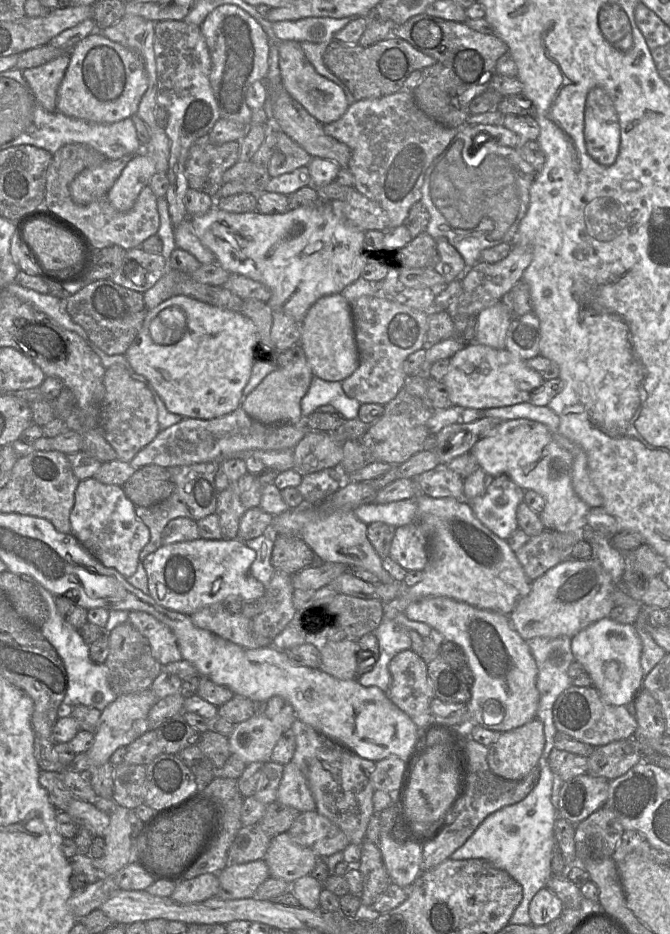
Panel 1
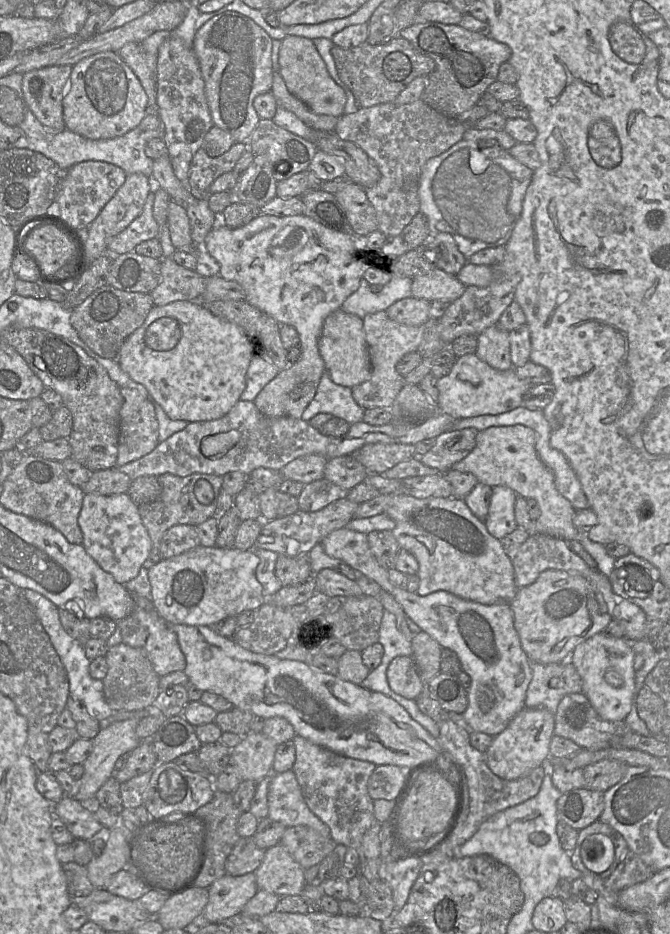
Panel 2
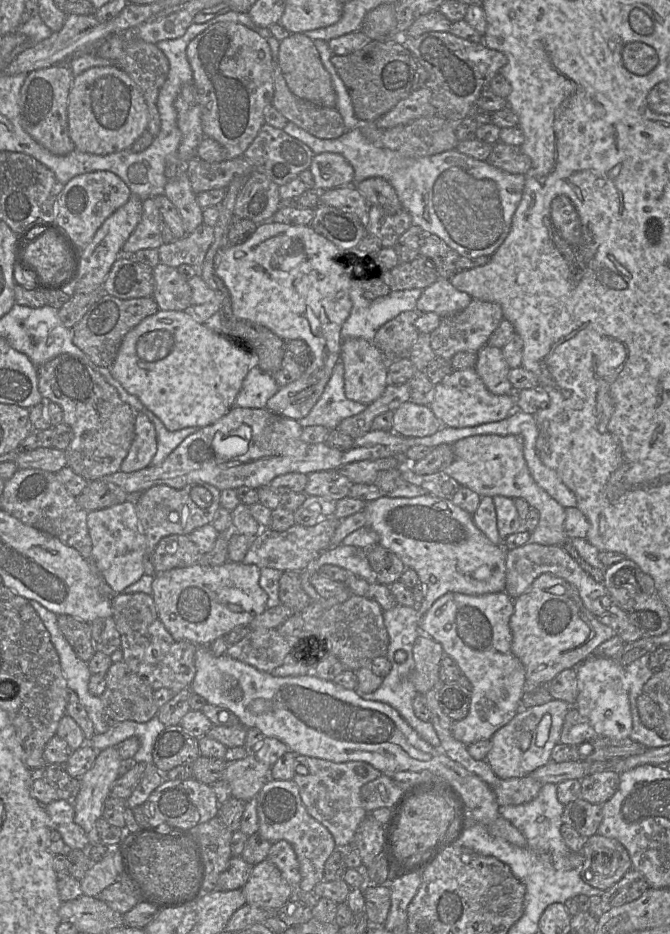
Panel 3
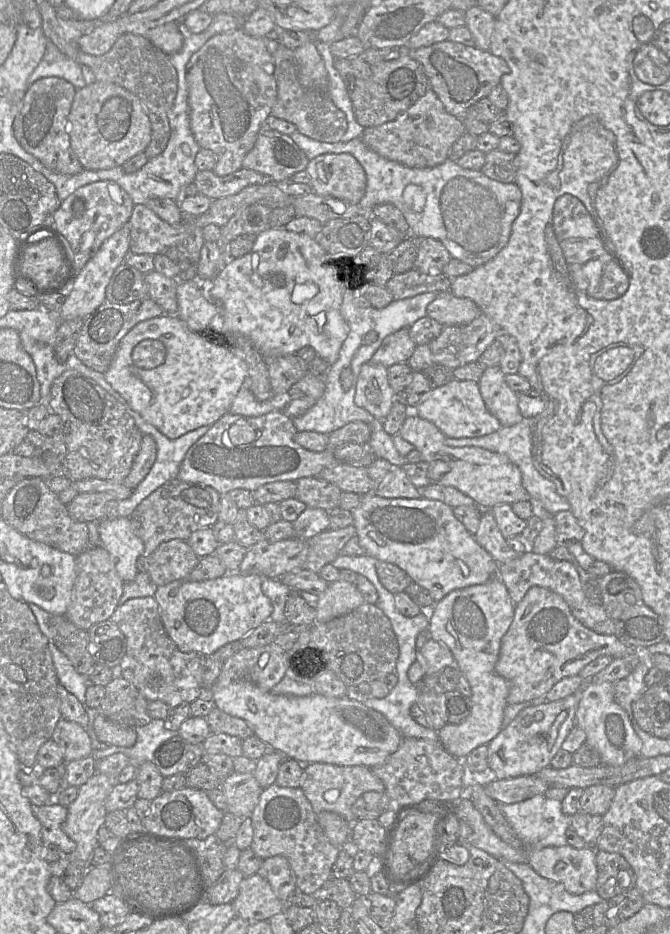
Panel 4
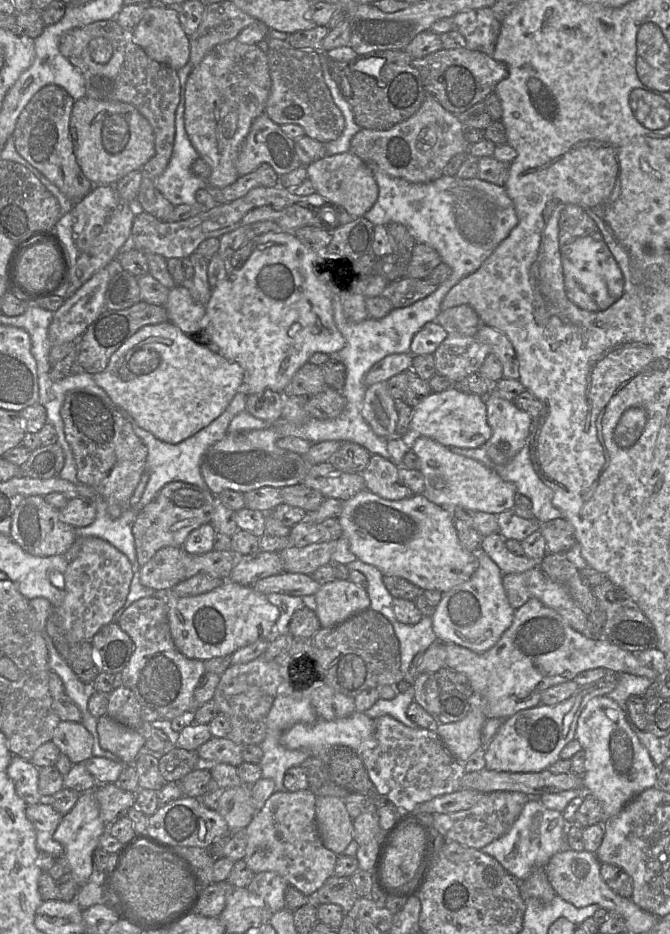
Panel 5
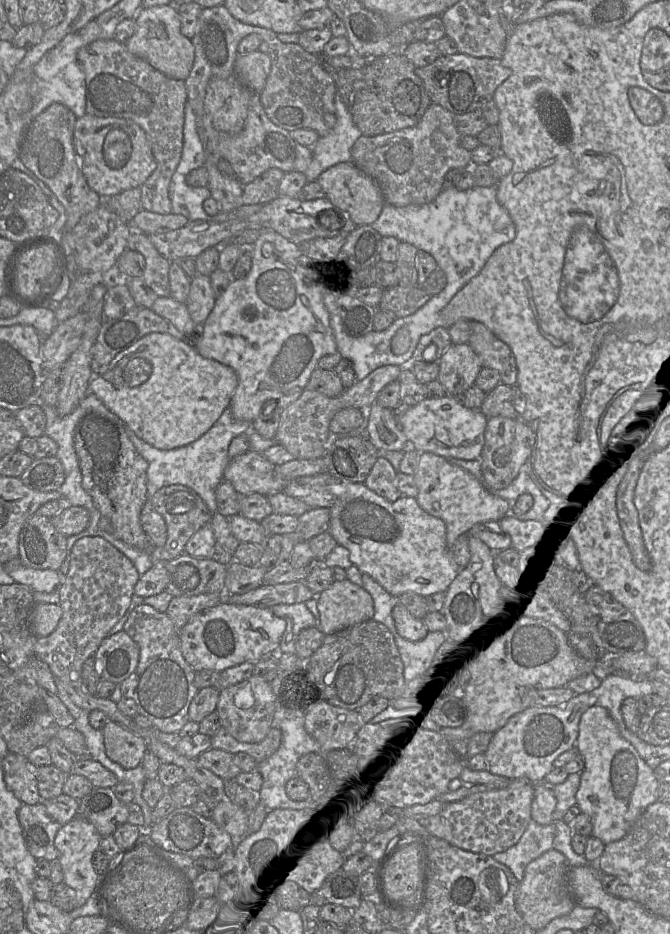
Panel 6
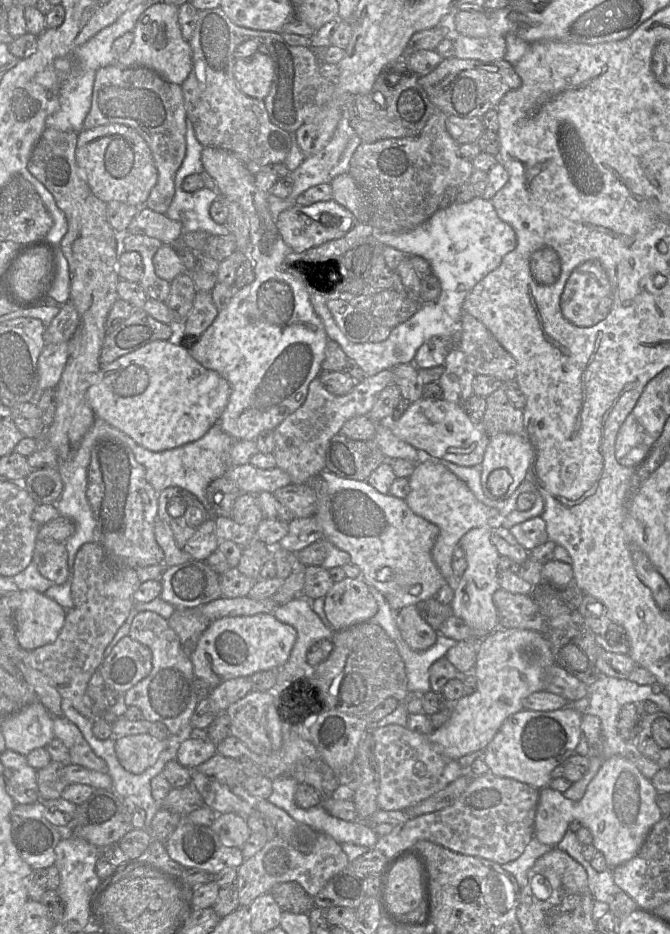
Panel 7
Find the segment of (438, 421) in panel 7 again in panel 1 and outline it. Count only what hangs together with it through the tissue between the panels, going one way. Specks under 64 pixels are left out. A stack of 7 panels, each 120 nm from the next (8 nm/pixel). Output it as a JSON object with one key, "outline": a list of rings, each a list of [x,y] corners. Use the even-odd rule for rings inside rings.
{"outline":[[[471,343],[450,358],[449,371],[441,380],[454,406],[485,410],[528,402],[543,377],[507,349]]]}

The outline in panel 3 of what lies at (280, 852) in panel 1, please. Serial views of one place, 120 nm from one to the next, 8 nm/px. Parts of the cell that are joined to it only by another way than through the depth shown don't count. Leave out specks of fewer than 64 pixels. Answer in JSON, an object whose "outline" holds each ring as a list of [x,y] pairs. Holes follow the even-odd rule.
{"outline":[[[268,859],[253,866],[248,881],[241,889],[246,904],[272,913],[287,903],[295,891]]]}

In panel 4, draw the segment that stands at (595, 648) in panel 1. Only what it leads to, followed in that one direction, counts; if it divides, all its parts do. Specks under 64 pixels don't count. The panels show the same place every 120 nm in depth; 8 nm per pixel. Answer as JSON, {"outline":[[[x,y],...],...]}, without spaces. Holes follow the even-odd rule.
{"outline":[[[588,682],[576,711],[575,723],[585,731],[586,743],[597,750],[602,764],[621,766],[630,759],[641,756],[643,743],[633,729],[627,713],[615,700],[615,683]]]}

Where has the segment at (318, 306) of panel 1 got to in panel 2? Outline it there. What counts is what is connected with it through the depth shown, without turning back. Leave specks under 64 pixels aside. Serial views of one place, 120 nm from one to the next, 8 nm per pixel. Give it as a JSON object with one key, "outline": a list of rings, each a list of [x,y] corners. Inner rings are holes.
{"outline":[[[342,309],[332,312],[324,320],[318,347],[326,372],[337,385],[352,388],[371,378],[371,362],[360,317]]]}

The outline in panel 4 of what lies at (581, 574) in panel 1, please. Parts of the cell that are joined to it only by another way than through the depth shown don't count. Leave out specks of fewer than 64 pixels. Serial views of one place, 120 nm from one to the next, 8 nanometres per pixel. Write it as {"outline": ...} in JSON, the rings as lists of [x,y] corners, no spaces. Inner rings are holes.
{"outline":[[[533,586],[515,605],[513,622],[501,640],[495,671],[507,680],[507,705],[512,705],[545,697],[561,679],[579,675],[585,666],[600,656],[616,659],[633,653],[641,655],[642,651],[624,645],[615,635],[590,630],[573,616],[560,595]]]}

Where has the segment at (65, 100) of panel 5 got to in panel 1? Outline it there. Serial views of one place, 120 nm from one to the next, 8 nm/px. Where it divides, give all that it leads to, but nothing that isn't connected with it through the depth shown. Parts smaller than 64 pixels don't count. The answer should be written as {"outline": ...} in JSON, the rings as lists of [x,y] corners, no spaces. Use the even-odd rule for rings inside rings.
{"outline":[[[63,54],[43,65],[22,70],[23,77],[32,89],[39,104],[48,112],[55,112],[57,91],[69,64],[68,54]]]}

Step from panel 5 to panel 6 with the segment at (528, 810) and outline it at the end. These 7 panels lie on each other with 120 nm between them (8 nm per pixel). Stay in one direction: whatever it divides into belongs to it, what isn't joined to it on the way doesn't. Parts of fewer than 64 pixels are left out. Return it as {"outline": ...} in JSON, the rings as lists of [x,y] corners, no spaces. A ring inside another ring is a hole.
{"outline":[[[531,820],[517,844],[505,852],[495,854],[493,859],[508,867],[520,884],[528,864],[554,849],[555,836],[555,822],[541,825]]]}

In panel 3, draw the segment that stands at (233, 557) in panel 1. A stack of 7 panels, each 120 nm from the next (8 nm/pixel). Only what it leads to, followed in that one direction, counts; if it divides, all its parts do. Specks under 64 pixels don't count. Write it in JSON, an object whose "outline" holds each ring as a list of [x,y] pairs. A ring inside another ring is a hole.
{"outline":[[[227,561],[220,566],[197,563],[154,576],[153,600],[158,616],[177,641],[209,646],[235,627],[249,625],[267,609],[267,593],[259,585],[260,568],[253,564]]]}

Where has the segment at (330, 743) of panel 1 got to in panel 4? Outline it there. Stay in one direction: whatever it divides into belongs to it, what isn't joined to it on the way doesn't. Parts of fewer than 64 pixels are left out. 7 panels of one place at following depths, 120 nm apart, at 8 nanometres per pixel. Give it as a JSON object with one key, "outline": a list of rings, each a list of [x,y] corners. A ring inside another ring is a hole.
{"outline":[[[301,763],[304,772],[301,777],[301,789],[311,803],[316,815],[331,811],[341,815],[353,824],[357,819],[352,811],[356,800],[369,791],[385,792],[385,785],[373,772],[363,765],[339,766],[327,763]]]}

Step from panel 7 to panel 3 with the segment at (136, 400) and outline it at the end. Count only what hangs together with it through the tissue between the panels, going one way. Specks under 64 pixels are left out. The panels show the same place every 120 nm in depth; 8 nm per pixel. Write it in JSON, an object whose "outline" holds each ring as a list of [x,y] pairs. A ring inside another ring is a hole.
{"outline":[[[163,311],[144,318],[138,325],[132,328],[123,338],[116,359],[111,367],[113,377],[130,394],[136,396],[151,412],[153,412],[169,431],[177,431],[188,427],[205,427],[220,420],[235,405],[236,397],[242,387],[244,378],[253,365],[253,357],[250,352],[244,352],[229,342],[214,335],[209,325],[197,322],[188,311]]]}

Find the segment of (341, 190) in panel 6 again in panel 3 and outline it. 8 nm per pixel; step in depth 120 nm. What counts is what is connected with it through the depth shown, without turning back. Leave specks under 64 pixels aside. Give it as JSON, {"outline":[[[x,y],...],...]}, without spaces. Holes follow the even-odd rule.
{"outline":[[[329,152],[315,154],[309,170],[317,189],[329,190],[353,184],[353,167],[340,154]]]}

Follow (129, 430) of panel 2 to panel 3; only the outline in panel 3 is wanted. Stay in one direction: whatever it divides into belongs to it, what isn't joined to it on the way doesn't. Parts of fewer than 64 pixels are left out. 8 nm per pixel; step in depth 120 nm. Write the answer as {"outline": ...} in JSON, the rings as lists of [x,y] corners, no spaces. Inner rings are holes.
{"outline":[[[136,413],[135,436],[121,471],[130,473],[149,467],[157,452],[157,444],[157,433],[151,420],[144,413]]]}

